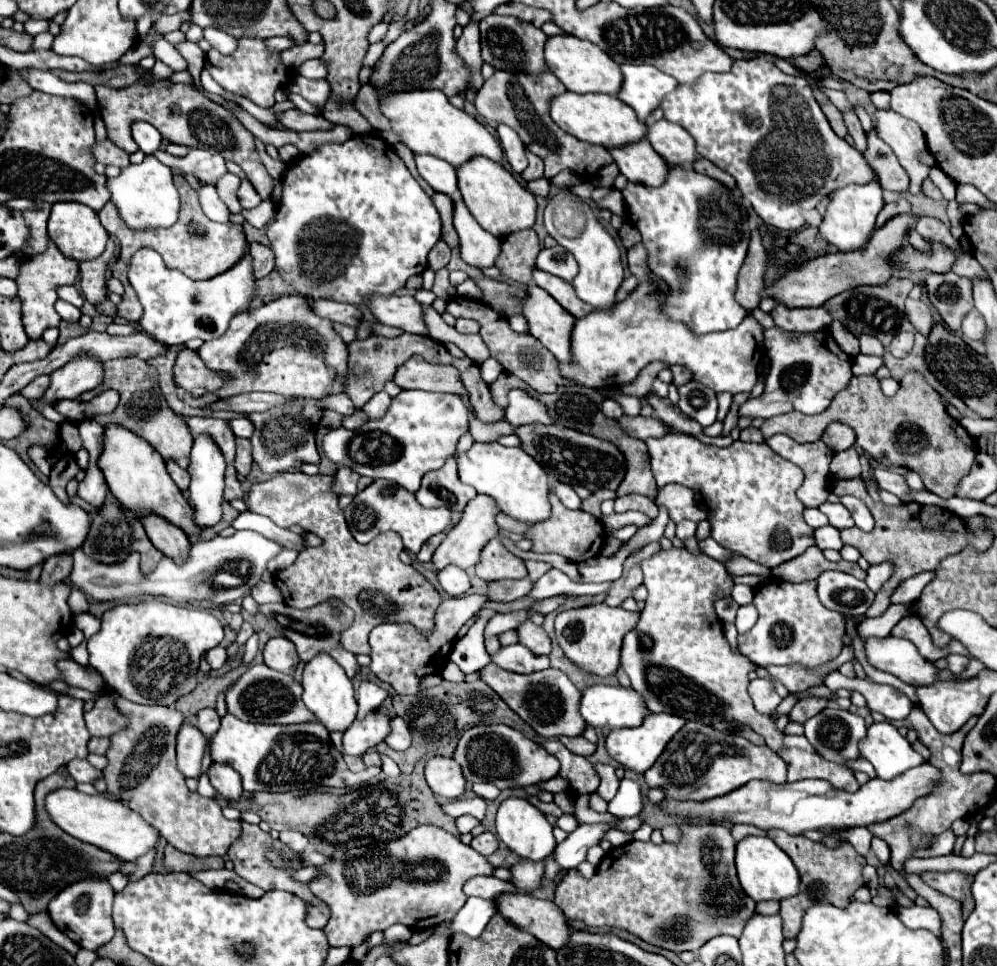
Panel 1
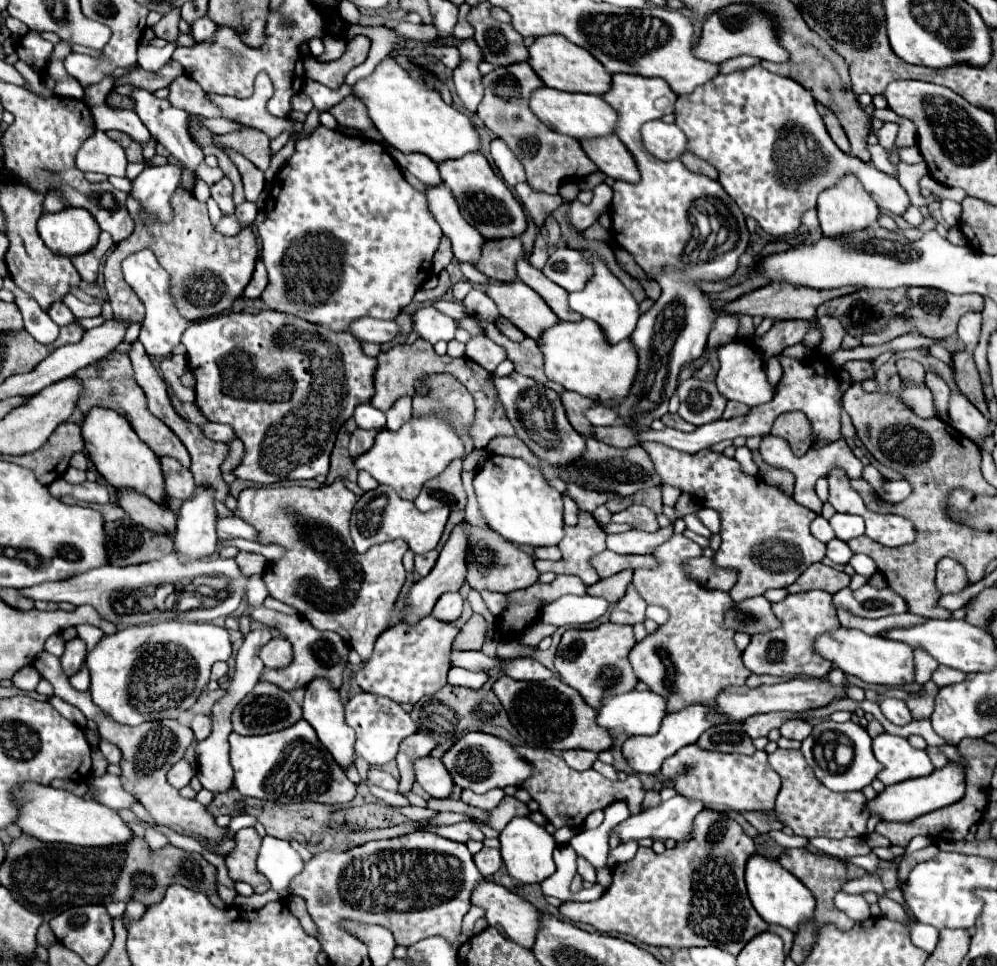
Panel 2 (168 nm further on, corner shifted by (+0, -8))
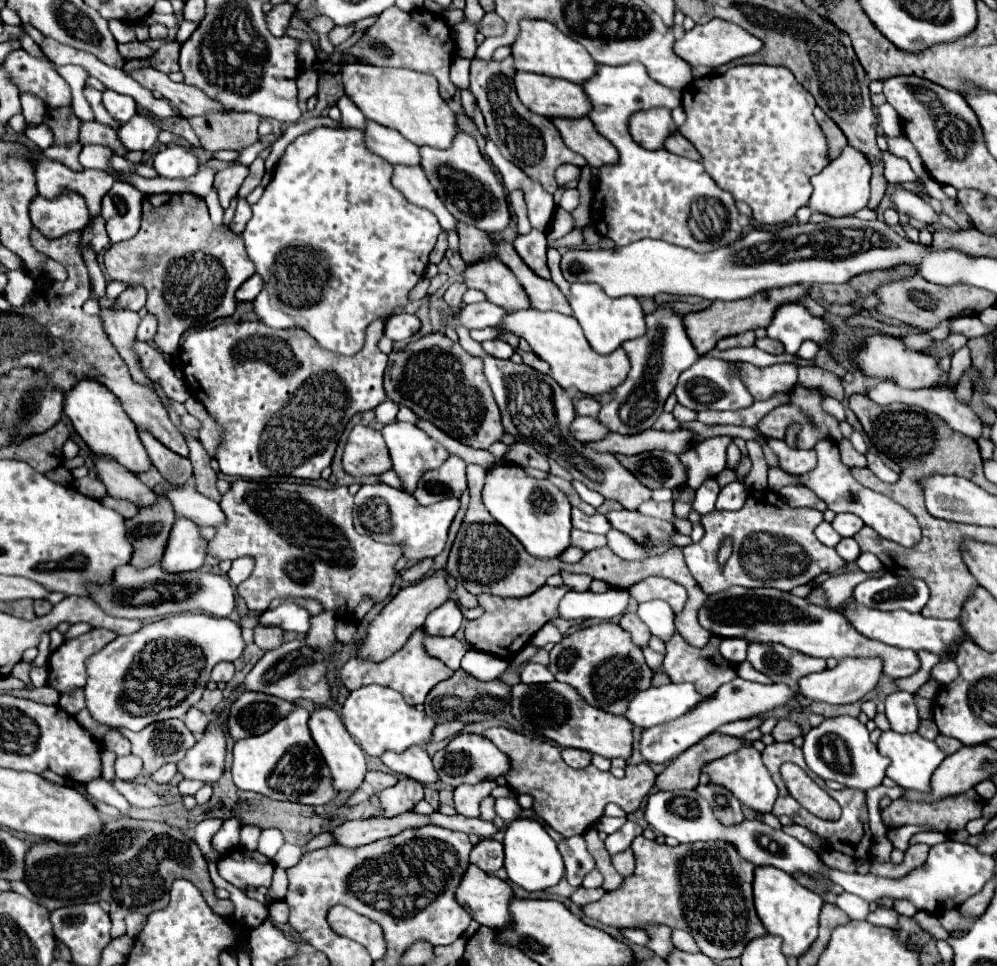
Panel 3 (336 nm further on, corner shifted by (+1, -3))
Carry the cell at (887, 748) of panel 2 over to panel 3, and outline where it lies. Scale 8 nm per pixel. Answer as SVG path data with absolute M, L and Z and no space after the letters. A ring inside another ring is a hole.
M889 730L881 734L877 746L883 756L891 758L891 764L887 768L887 776L891 780L895 780L899 786L907 790L917 790L917 792L931 790L931 774L945 760L945 752L933 740L925 740L919 734L899 734L899 732Z

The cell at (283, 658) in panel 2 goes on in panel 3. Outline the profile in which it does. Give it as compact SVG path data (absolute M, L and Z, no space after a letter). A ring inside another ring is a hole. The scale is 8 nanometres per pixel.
M257 624L253 628L253 632L255 632L255 644L263 650L273 650L273 648L283 644L283 630L281 628Z

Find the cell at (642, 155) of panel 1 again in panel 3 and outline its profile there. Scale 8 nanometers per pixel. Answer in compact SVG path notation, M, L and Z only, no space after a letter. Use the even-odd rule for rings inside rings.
M585 116L579 120L559 118L553 120L553 124L559 130L559 134L563 132L565 146L581 154L589 166L601 168L603 164L615 164L615 160L619 158L615 146L609 144L609 140L601 138L599 132L595 132L595 126L591 126L589 118Z

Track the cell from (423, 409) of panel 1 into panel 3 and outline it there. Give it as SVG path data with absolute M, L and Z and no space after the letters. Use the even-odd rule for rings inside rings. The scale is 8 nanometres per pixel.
M393 422L389 426L383 428L383 438L387 442L387 448L391 452L391 460L393 460L393 470L399 474L399 478L405 484L405 492L415 492L417 480L427 472L427 470L435 470L439 468L447 458L449 452L431 436L427 436L421 428L409 424L409 422Z

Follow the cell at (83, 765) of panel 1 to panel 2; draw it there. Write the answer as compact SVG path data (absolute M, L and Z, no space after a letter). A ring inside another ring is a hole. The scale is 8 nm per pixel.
M90 775L90 783L94 799L110 809L128 809L136 801L130 793L122 789L120 779L116 775Z

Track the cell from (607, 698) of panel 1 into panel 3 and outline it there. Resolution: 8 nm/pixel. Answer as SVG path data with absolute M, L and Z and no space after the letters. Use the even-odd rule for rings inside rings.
M667 684L667 686L651 686L649 690L639 692L635 700L631 700L627 718L641 728L651 728L655 724L663 724L683 716L687 710L707 700L695 690L693 684Z

